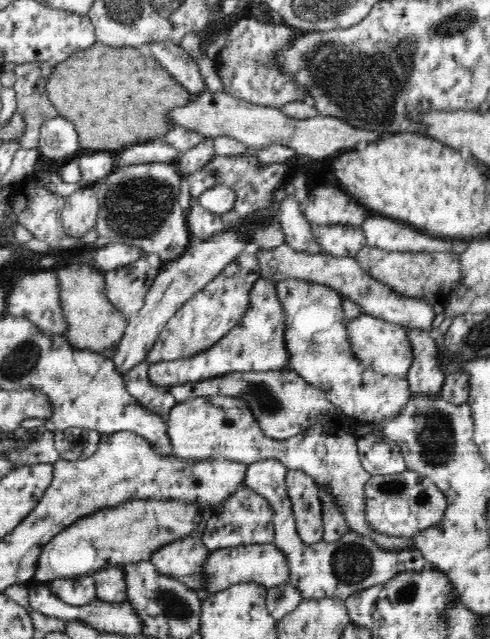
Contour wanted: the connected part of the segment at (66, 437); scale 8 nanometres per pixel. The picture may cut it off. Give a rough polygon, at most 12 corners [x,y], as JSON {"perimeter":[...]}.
{"perimeter":[[67,428],[54,432],[54,446],[64,460],[96,452],[101,434]]}

